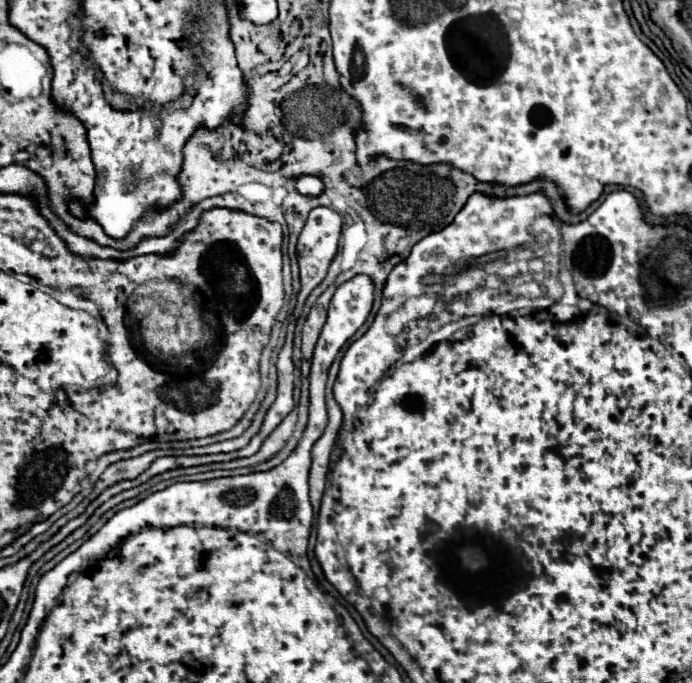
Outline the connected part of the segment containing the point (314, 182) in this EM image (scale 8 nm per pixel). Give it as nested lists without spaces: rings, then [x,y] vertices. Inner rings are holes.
[[[300,177],[298,183],[296,183],[296,189],[302,193],[302,195],[320,195],[324,191],[324,185],[318,177]]]

